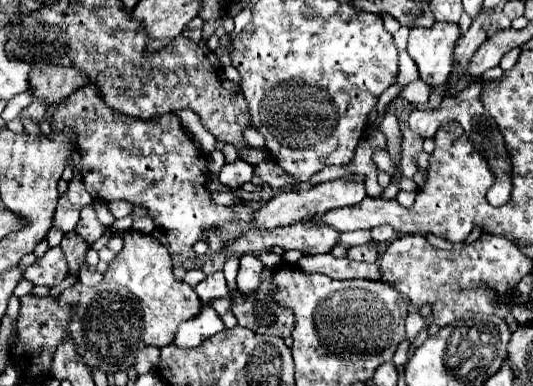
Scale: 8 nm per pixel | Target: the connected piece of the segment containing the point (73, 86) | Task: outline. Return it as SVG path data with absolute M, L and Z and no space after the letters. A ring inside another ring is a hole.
M33 67L29 83L35 97L41 97L51 105L83 87L87 83L87 75L83 75L83 69L79 67L43 67L43 71Z

